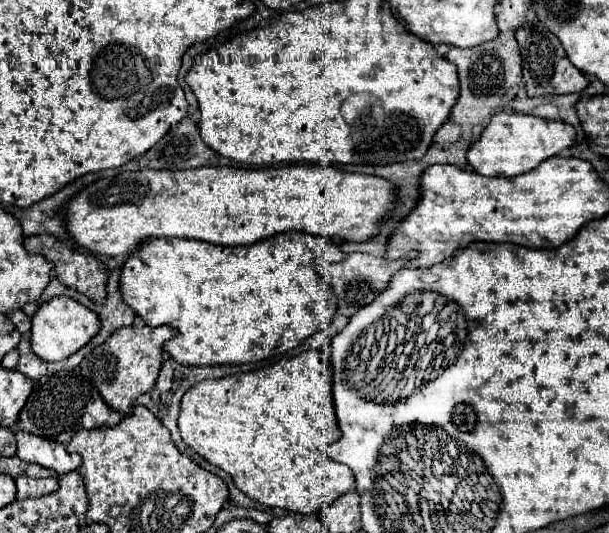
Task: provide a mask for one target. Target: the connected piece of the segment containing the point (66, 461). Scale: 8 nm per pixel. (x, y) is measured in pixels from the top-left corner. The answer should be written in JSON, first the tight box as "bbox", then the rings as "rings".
{"bbox":[16,432,82,474],"rings":[[[22,432],[16,434],[16,440],[18,440],[16,456],[24,462],[40,464],[44,468],[56,470],[58,474],[66,474],[82,465],[82,457],[79,454],[68,454],[66,448],[54,440]]]}

